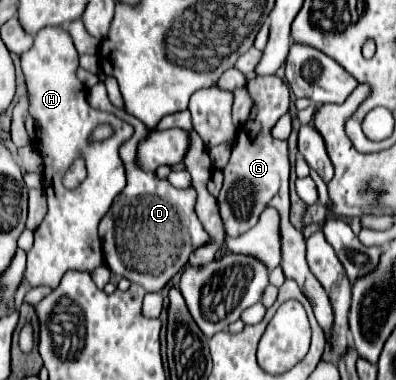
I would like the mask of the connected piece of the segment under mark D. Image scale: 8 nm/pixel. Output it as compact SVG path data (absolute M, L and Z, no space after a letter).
M103 84L91 86L87 90L87 100L93 108L111 112L135 128L133 136L119 149L127 178L123 190L123 214L111 214L111 226L99 226L105 264L115 274L143 286L147 292L159 292L181 268L185 268L189 254L201 244L209 242L207 232L195 216L197 194L193 192L193 188L177 190L167 180L159 180L153 172L143 172L141 168L137 168L137 144L141 138L145 138L147 128L135 116L113 106L107 98L107 90Z

